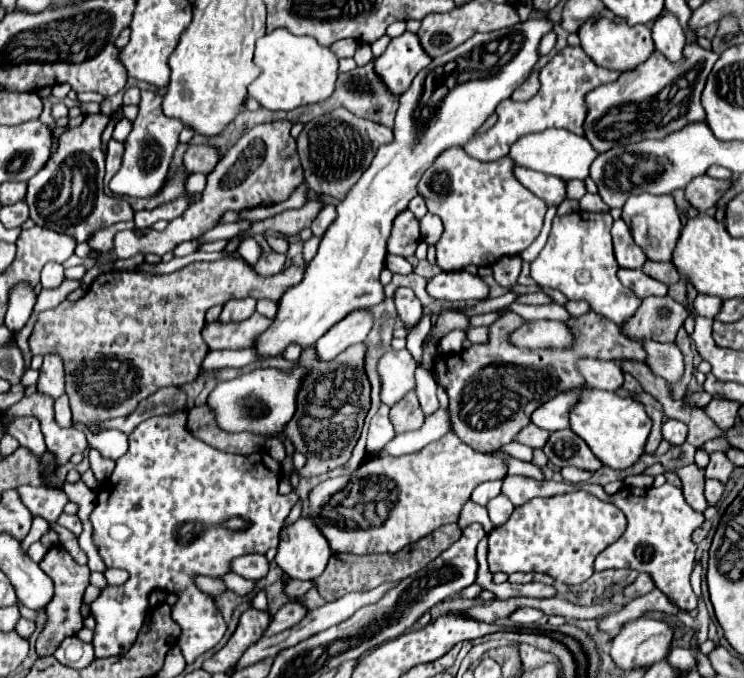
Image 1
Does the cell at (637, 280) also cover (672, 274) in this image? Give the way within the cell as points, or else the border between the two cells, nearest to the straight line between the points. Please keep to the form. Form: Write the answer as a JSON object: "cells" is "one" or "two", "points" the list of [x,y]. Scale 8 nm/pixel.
{"cells":"two","points":[[642,269],[648,276],[651,276],[652,278],[655,278],[656,280],[659,280],[660,282],[669,285]]}

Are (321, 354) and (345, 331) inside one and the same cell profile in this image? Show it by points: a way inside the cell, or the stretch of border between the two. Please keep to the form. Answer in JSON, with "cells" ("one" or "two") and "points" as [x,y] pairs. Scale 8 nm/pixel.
{"cells":"one","points":[[332,342]]}

